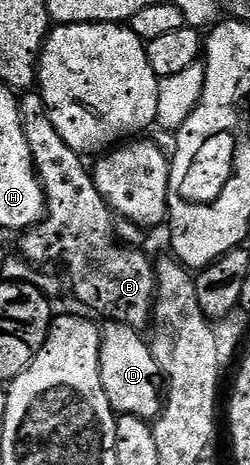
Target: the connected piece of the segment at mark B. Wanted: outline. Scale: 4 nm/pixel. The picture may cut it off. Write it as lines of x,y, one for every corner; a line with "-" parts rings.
25,91
19,102
24,133
30,142
36,175
44,187
46,201
46,218
21,235
24,237
20,240
19,255
32,266
61,264
72,283
73,294
86,307
101,312
105,321
137,330
147,329
153,323
152,310
156,307
155,263
140,252
144,250
125,246
118,239
114,212
102,194
98,194
89,165
62,142
39,91

